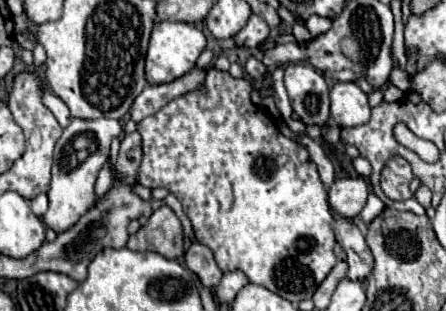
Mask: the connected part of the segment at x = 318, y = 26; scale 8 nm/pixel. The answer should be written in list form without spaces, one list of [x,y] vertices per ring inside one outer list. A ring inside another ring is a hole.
[[[310,17],[310,19],[306,21],[306,27],[308,27],[308,31],[312,33],[312,37],[318,37],[318,35],[326,33],[326,31],[332,27],[332,21],[334,21],[334,19],[324,19],[324,17]]]

